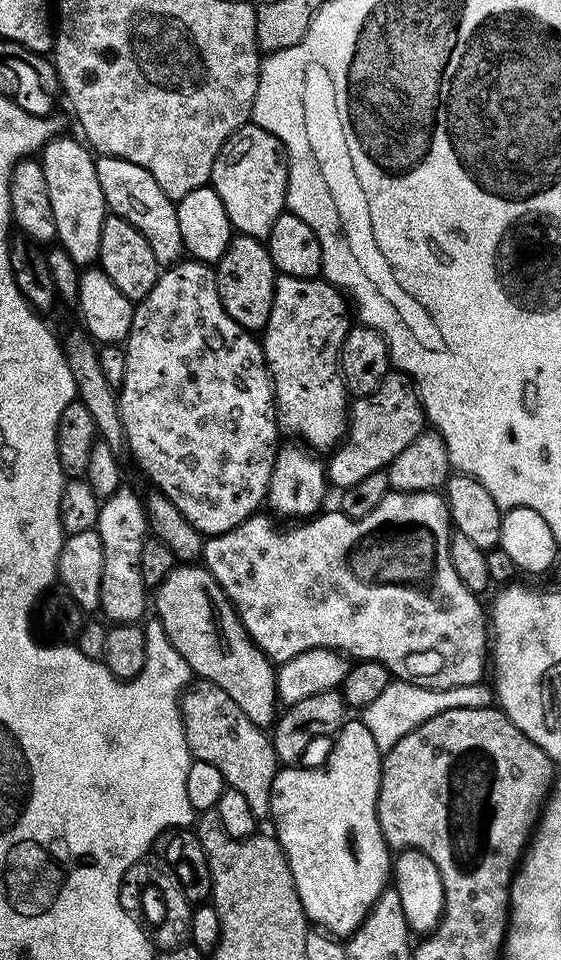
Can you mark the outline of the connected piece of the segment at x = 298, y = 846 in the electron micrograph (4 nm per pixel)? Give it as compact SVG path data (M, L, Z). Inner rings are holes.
M345 719L334 737L336 745L321 768L284 766L277 771L272 783L270 821L276 827L274 836L284 848L298 898L309 921L317 929L337 938L347 938L358 930L368 911L390 884L390 849L378 822L376 799L380 789L382 753L374 742L363 719Z

